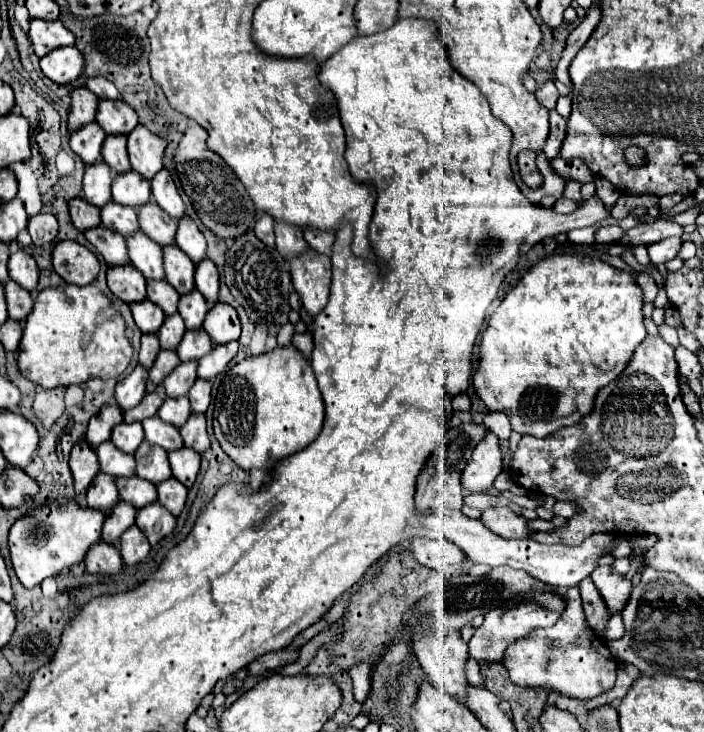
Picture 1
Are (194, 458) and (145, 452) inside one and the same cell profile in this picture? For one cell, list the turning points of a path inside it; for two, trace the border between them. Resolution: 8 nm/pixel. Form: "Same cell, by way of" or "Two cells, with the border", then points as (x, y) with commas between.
Two cells, with the border (167, 452), (168, 461), (170, 464), (170, 469), (173, 478)

